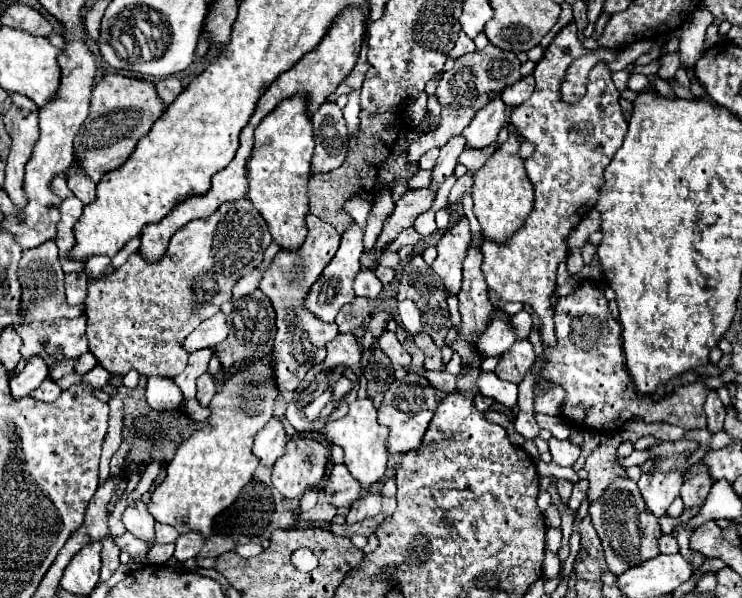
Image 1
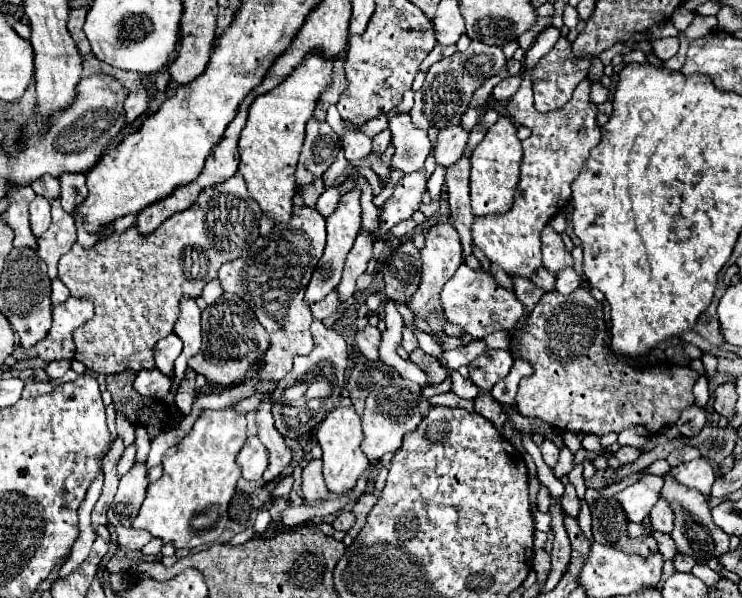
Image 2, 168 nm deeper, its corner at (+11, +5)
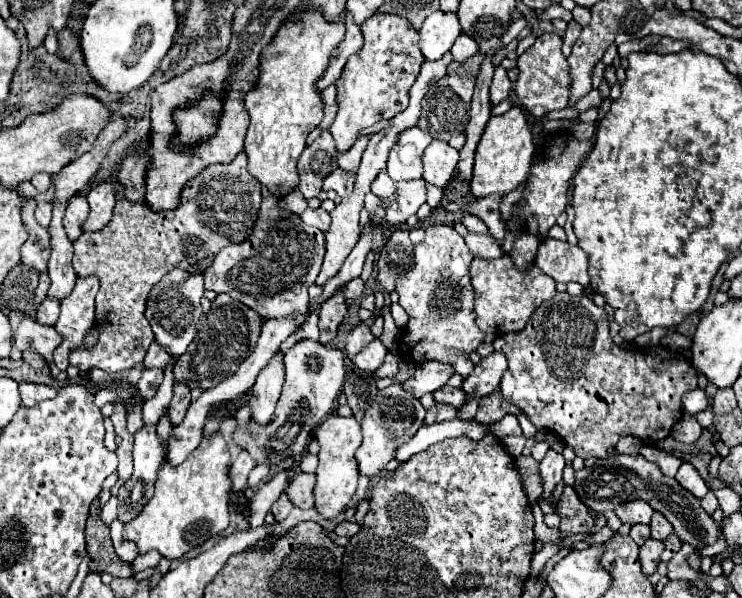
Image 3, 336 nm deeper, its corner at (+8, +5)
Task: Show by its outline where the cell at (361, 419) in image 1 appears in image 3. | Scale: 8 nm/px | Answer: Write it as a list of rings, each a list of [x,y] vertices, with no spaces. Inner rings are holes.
[[[330,413],[324,423],[316,429],[316,441],[320,443],[320,453],[318,453],[318,469],[316,469],[316,485],[312,489],[314,493],[314,507],[324,519],[336,519],[346,505],[350,503],[356,483],[358,483],[358,469],[356,469],[356,459],[354,453],[362,443],[362,433],[360,425],[354,417],[340,417],[336,413]]]

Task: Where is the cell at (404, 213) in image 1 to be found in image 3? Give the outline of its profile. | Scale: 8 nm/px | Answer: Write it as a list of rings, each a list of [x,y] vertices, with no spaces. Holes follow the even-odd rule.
[[[340,291],[340,293],[336,293],[336,297],[330,297],[326,301],[326,305],[320,307],[320,313],[318,313],[318,317],[320,317],[320,323],[318,323],[320,339],[318,341],[322,345],[332,343],[332,339],[336,337],[336,329],[338,329],[340,321],[344,319],[344,315],[346,315],[346,299]]]

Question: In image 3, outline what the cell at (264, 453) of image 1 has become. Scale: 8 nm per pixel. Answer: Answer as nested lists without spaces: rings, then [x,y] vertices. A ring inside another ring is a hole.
[[[240,453],[238,457],[236,457],[236,461],[232,463],[232,467],[230,467],[230,479],[232,479],[232,491],[236,493],[236,491],[244,491],[246,487],[248,487],[248,483],[246,483],[246,479],[248,479],[248,473],[252,471],[256,467],[256,461],[252,461],[252,457],[248,455],[248,453]]]

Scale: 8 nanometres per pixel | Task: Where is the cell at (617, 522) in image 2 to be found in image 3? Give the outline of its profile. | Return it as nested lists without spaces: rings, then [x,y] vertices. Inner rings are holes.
[[[648,539],[642,547],[640,547],[640,561],[642,561],[642,571],[644,575],[652,575],[656,573],[656,567],[660,563],[660,555],[664,551],[664,543],[656,541],[656,539]]]

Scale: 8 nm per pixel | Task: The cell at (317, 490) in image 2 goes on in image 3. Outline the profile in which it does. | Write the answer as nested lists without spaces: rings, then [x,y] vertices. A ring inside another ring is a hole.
[[[310,473],[292,475],[292,479],[288,481],[288,487],[286,487],[286,495],[294,507],[300,507],[300,509],[314,507],[314,501],[312,501],[312,485],[314,483],[316,483],[316,477]]]

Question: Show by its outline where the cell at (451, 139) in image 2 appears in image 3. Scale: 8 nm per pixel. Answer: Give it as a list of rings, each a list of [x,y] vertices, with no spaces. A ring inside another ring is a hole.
[[[432,141],[424,151],[422,163],[424,163],[422,179],[430,185],[444,189],[454,175],[458,163],[458,151],[450,147],[446,141]]]

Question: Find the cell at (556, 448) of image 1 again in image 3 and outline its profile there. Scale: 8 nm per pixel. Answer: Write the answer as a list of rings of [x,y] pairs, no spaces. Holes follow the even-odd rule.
[[[548,451],[546,457],[540,461],[540,477],[542,477],[542,487],[544,487],[544,499],[548,499],[554,491],[554,487],[562,481],[562,469],[566,467],[566,461],[562,453]]]

